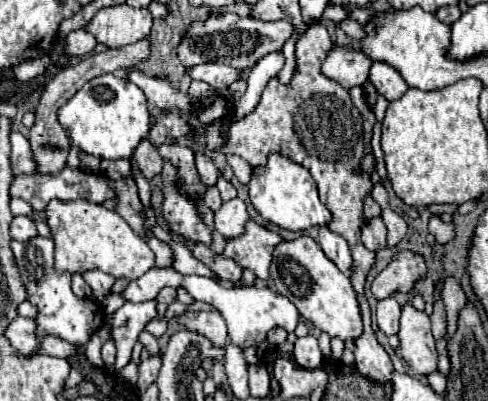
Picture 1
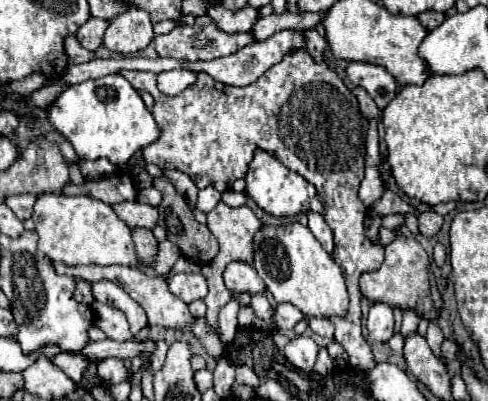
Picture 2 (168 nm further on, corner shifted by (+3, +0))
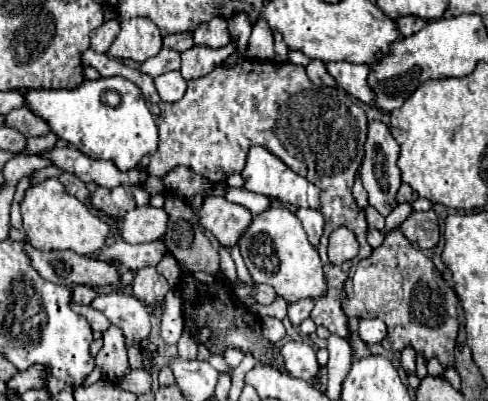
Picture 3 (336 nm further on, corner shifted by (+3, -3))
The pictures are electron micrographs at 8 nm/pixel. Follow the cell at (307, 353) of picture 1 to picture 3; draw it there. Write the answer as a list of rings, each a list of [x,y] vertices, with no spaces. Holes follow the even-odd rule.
[[[289,341],[283,345],[281,355],[285,359],[285,367],[291,377],[311,381],[319,369],[315,349],[307,341]]]

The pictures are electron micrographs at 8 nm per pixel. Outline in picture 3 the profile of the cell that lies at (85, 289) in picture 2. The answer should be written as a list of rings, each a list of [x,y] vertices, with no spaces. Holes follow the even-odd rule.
[[[77,285],[77,287],[73,287],[73,301],[75,301],[77,305],[89,305],[95,297],[97,297],[95,289],[91,289],[91,287],[87,287],[87,285]]]

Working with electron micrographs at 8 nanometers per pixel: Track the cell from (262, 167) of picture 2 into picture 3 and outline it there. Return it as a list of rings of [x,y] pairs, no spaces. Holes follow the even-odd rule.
[[[255,145],[247,153],[247,165],[241,173],[245,179],[245,189],[251,193],[259,193],[265,197],[271,197],[273,201],[279,201],[283,205],[295,205],[295,207],[310,207],[312,209],[320,208],[320,189],[309,183],[305,177],[297,175],[291,171],[285,163],[281,163],[275,155],[271,155],[267,149]]]

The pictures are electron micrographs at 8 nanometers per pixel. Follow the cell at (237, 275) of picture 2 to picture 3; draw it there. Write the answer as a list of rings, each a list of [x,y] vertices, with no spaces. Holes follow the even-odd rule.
[[[255,285],[255,293],[253,293],[255,301],[261,305],[269,305],[275,301],[275,289],[271,285]]]

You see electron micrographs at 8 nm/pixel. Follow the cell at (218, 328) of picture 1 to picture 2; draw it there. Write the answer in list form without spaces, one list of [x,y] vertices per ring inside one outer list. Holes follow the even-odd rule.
[[[181,256],[175,263],[173,268],[167,272],[167,274],[145,274],[141,272],[139,268],[131,268],[131,266],[67,266],[63,262],[51,262],[51,266],[55,268],[57,274],[67,274],[67,276],[73,276],[75,280],[87,280],[87,282],[99,282],[99,280],[109,280],[109,282],[117,282],[121,284],[121,288],[135,300],[143,306],[143,310],[147,312],[147,328],[155,326],[155,324],[161,324],[165,328],[179,328],[183,332],[193,332],[201,342],[203,346],[207,348],[207,354],[213,356],[215,360],[221,360],[223,358],[223,344],[219,340],[219,336],[215,336],[215,332],[211,332],[211,328],[205,324],[205,318],[199,318],[199,320],[193,320],[191,314],[189,314],[189,308],[185,308],[185,304],[175,298],[171,292],[169,292],[169,286],[167,286],[167,280],[169,276],[177,274],[179,272],[186,273],[200,273],[201,266],[187,260],[185,256]]]

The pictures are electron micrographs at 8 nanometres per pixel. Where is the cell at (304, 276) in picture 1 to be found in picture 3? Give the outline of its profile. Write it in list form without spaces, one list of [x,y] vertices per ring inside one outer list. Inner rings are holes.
[[[273,207],[253,217],[253,223],[239,239],[239,249],[255,283],[267,283],[287,303],[299,299],[321,299],[327,293],[323,265],[299,219],[285,207]]]

